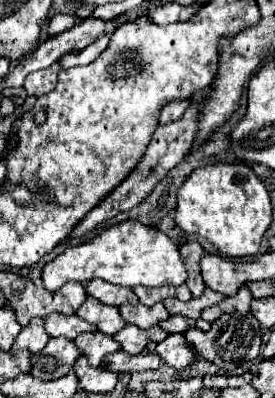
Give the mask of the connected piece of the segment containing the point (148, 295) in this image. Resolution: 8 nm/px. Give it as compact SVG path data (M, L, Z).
M135 287L133 291L135 291L135 295L139 297L139 301L141 301L143 305L155 305L155 303L165 301L167 297L173 295L171 287L157 287L157 289L149 289L149 287Z

